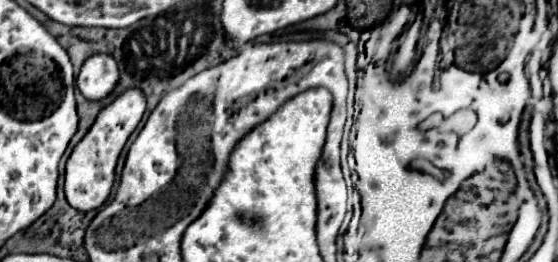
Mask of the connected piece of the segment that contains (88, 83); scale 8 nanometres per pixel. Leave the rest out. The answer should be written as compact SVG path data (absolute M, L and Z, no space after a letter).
M93 54L83 62L81 72L77 76L77 86L85 98L101 100L115 88L117 80L119 80L119 70L113 56Z

